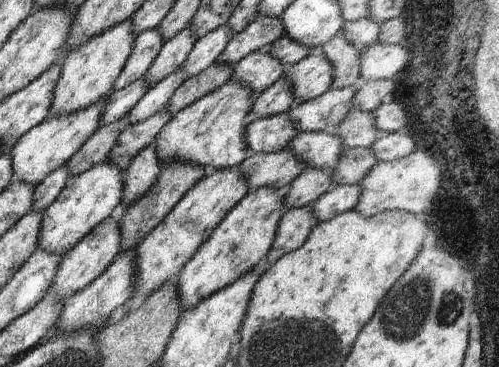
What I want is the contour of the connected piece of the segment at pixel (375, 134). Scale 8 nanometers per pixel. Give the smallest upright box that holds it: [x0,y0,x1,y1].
[337,108,383,149]

